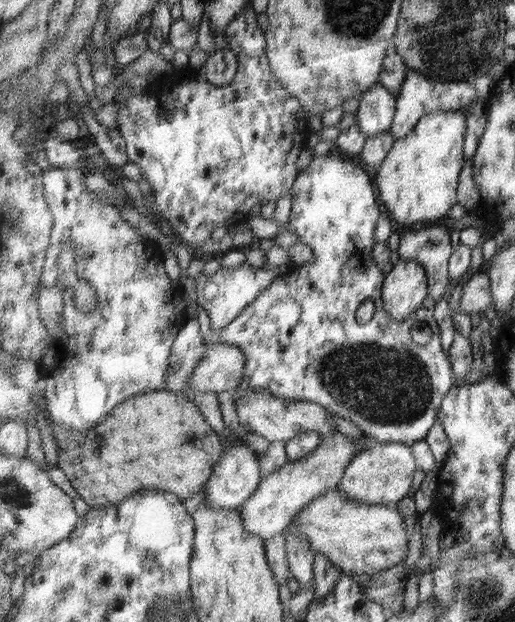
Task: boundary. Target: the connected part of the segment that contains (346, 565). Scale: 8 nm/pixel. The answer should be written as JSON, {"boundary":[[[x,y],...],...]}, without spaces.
{"boundary":[[[337,487],[315,498],[291,524],[300,527],[313,552],[325,555],[344,573],[364,574],[368,578],[405,563],[409,551],[405,522],[395,506],[352,500]]]}

